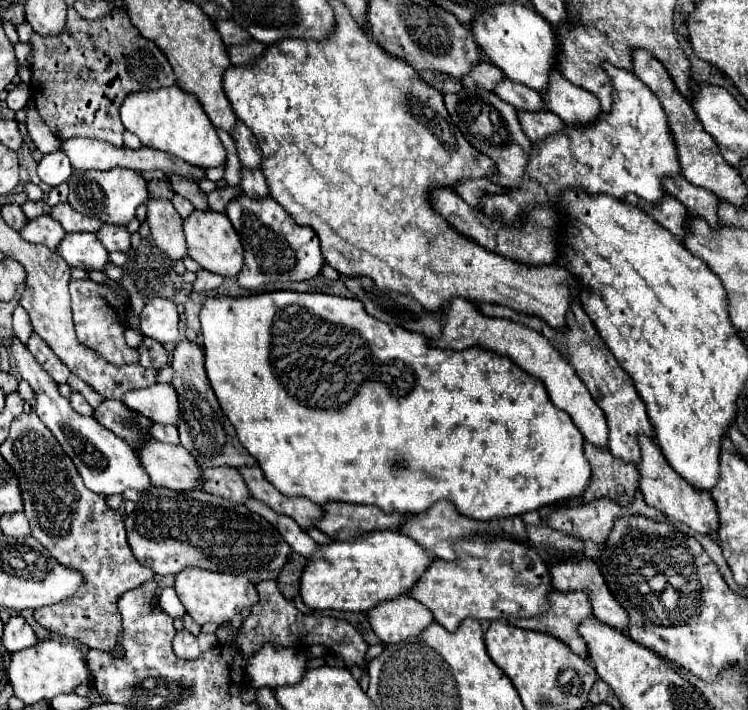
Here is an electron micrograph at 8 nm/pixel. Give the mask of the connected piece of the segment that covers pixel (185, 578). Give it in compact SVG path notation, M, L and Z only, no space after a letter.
M183 568L175 576L175 592L179 594L179 600L183 602L185 610L191 614L191 618L197 624L223 624L231 620L235 614L239 614L243 608L251 608L259 596L255 592L255 586L245 578L245 576L229 576L229 574L219 574L203 568Z

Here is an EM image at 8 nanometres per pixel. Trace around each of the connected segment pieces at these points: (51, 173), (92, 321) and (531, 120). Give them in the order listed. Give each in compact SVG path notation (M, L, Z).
M53 152L53 154L45 154L39 162L37 162L37 176L49 184L49 186L59 186L63 184L69 176L71 176L73 168L71 162L67 160L67 156L63 152Z
M71 280L69 282L71 308L73 308L73 324L77 340L95 350L101 358L105 358L113 366L125 366L139 362L137 350L131 350L125 342L125 330L129 328L126 313L130 302L120 293L106 284L97 284L93 280Z
M517 110L517 118L519 118L519 124L523 128L523 134L529 136L531 142L543 140L545 136L555 134L557 130L561 130L565 126L563 120L559 120L559 116L555 116L549 110L541 110L541 112Z

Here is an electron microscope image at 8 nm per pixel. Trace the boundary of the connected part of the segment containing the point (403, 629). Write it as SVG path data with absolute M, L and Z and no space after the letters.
M409 594L385 600L367 612L373 632L383 644L395 644L403 638L417 636L427 624L433 622L431 612Z

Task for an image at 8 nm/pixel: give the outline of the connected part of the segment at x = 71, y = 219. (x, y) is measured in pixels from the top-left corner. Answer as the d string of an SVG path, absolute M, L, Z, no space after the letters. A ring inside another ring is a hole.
M57 204L57 206L53 206L51 212L49 212L49 216L55 218L63 226L65 232L95 232L103 224L101 220L81 216L69 204Z

